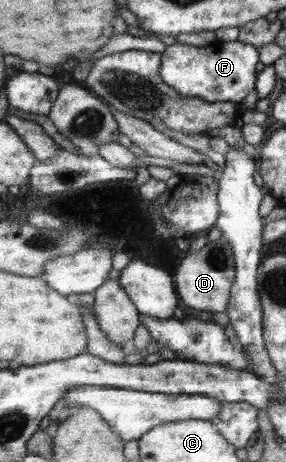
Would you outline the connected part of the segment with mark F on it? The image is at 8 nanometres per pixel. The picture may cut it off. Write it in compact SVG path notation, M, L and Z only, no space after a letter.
M215 40L205 46L188 44L169 45L162 53L162 80L182 97L197 97L211 103L231 101L240 103L251 93L256 84L256 65L259 52L255 46L242 41Z

